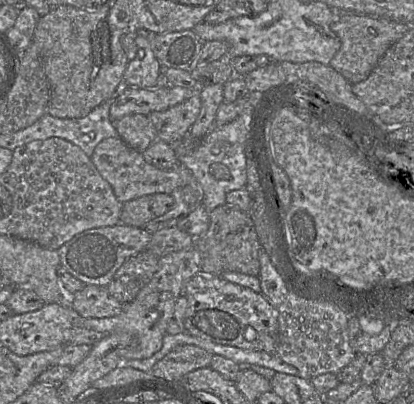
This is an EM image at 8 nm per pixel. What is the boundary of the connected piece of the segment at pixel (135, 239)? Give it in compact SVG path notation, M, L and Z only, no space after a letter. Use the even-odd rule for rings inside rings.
M119 223L115 226L86 230L63 244L56 251L60 257L60 266L74 277L86 285L107 287L116 271L129 257L147 249L151 236L152 234L145 228Z

